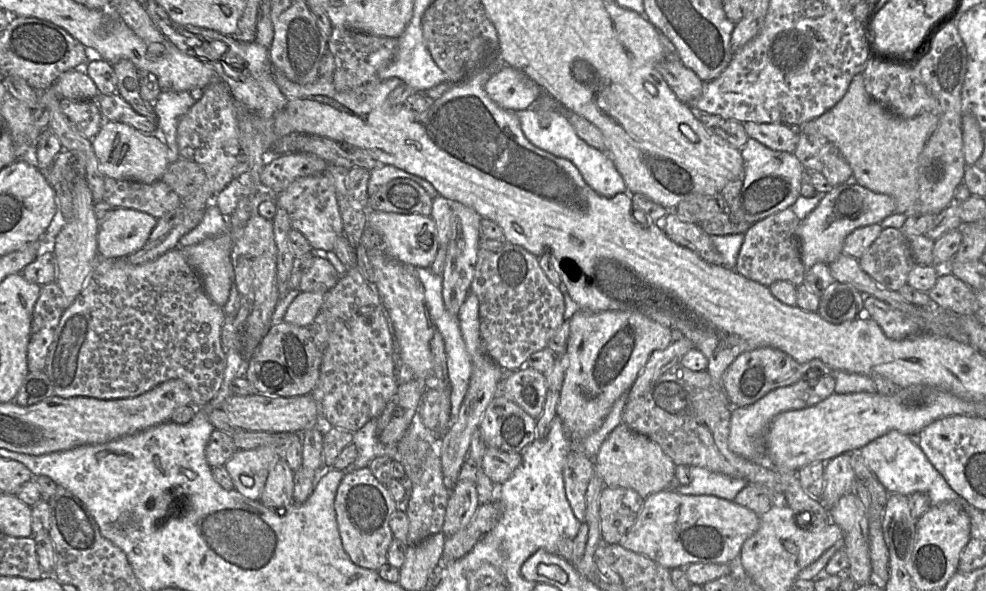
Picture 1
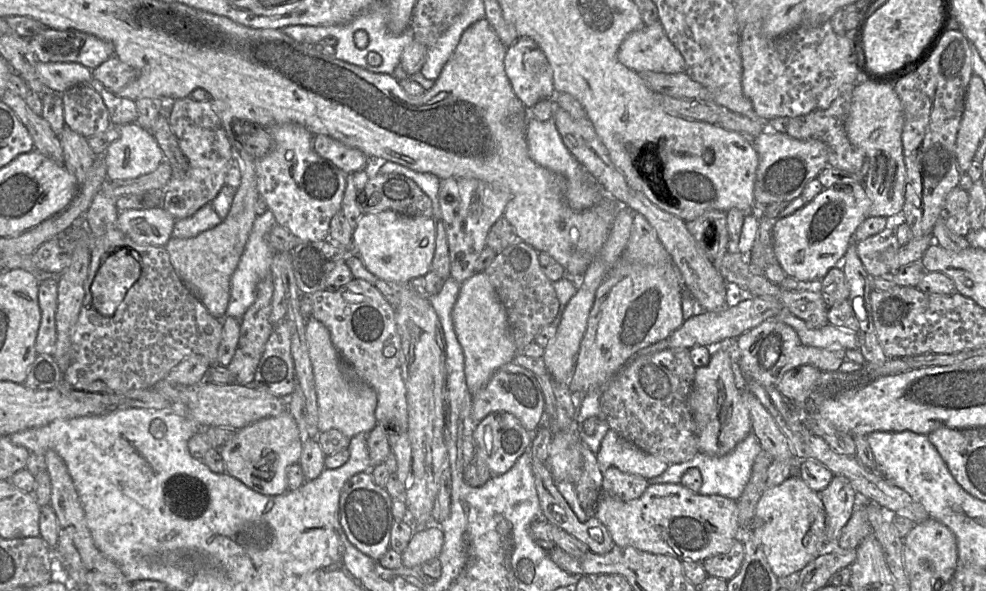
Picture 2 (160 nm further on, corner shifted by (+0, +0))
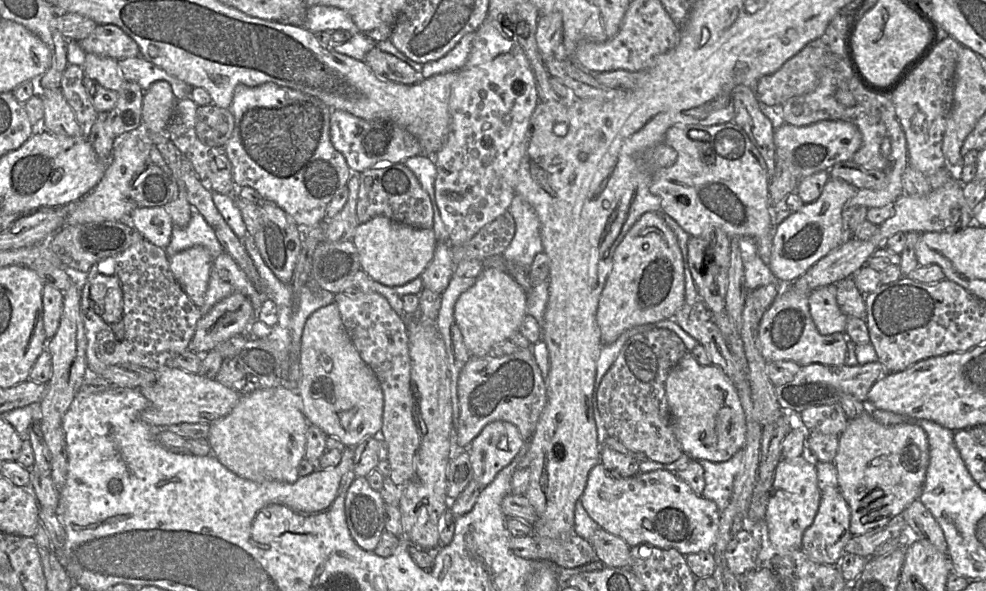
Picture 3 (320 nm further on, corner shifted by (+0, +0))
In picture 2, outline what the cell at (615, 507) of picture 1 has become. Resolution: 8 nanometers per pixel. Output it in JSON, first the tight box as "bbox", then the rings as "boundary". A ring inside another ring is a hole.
{"bbox":[602,467,649,501],"boundary":[[[609,467],[602,477],[602,494],[613,495],[623,501],[640,497],[649,485],[644,477],[622,472],[616,467]]]}

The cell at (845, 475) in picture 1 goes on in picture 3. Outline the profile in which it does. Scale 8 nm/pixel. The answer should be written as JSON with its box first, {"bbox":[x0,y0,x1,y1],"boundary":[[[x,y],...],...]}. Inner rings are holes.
{"bbox":[801,487,853,566],"boundary":[[[838,487],[821,493],[814,521],[803,533],[801,551],[815,563],[838,566],[845,545],[853,537],[850,532],[851,511]]]}

